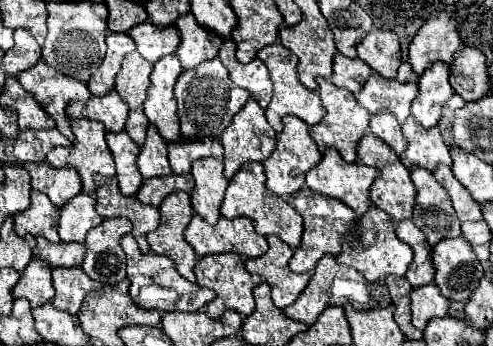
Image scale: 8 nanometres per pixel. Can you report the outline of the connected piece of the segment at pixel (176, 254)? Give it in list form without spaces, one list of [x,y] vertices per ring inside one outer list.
[[[174,192],[170,194],[170,198],[166,198],[166,202],[162,202],[158,210],[162,214],[160,226],[158,230],[148,234],[148,244],[152,252],[168,256],[184,278],[196,282],[194,268],[198,256],[192,250],[192,246],[184,240],[184,230],[194,216],[190,196],[186,192]]]

